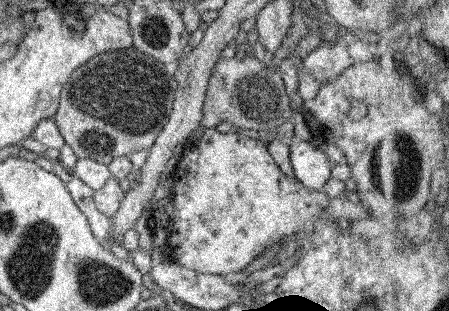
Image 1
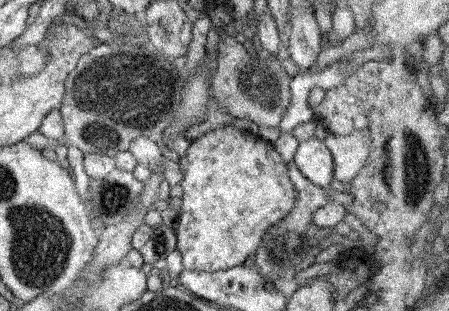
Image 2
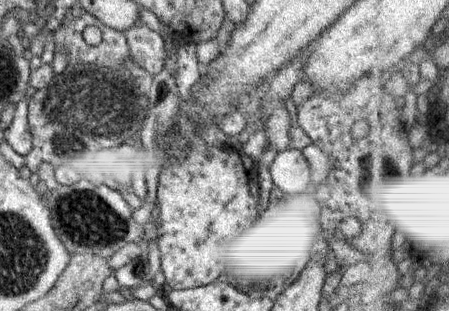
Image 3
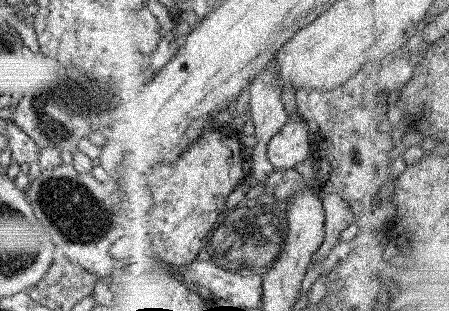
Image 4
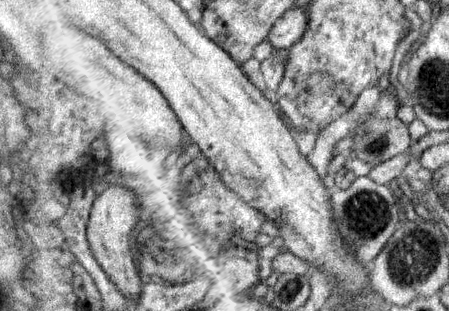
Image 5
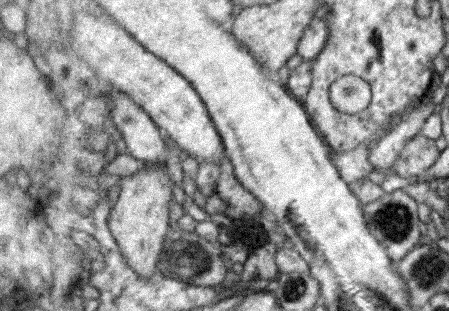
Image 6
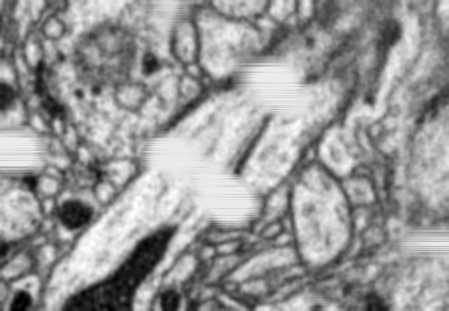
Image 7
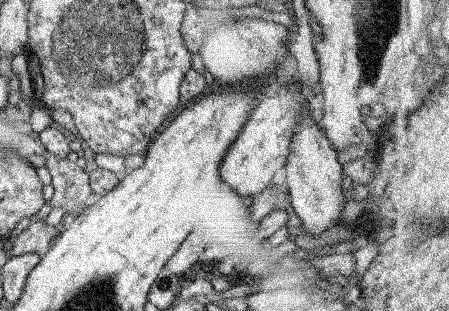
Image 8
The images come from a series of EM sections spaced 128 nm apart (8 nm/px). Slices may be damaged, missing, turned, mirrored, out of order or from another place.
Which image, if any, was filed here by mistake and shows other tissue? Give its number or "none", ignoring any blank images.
none

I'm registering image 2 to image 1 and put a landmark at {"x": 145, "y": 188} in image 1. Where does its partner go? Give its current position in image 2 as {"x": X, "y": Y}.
{"x": 156, "y": 185}

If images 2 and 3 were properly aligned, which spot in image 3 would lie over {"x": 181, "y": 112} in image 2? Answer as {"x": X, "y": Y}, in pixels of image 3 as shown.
{"x": 159, "y": 127}

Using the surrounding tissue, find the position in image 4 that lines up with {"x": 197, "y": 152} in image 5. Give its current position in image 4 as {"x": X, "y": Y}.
{"x": 224, "y": 120}

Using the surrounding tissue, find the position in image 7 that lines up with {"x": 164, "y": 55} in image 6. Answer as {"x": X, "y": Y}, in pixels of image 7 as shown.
{"x": 315, "y": 76}

